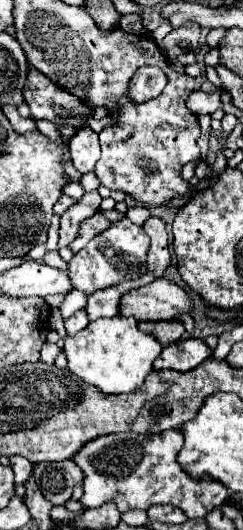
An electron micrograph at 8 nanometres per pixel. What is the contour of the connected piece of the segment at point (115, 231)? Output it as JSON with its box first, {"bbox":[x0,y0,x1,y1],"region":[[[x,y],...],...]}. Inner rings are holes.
{"bbox":[69,217,147,295],"region":[[[127,217],[119,223],[111,223],[109,229],[99,233],[93,241],[87,243],[79,253],[73,255],[69,261],[69,279],[71,285],[77,291],[83,291],[85,295],[91,295],[99,289],[107,289],[111,285],[117,285],[125,279],[137,279],[147,271],[147,233],[141,225],[133,225]]]}

